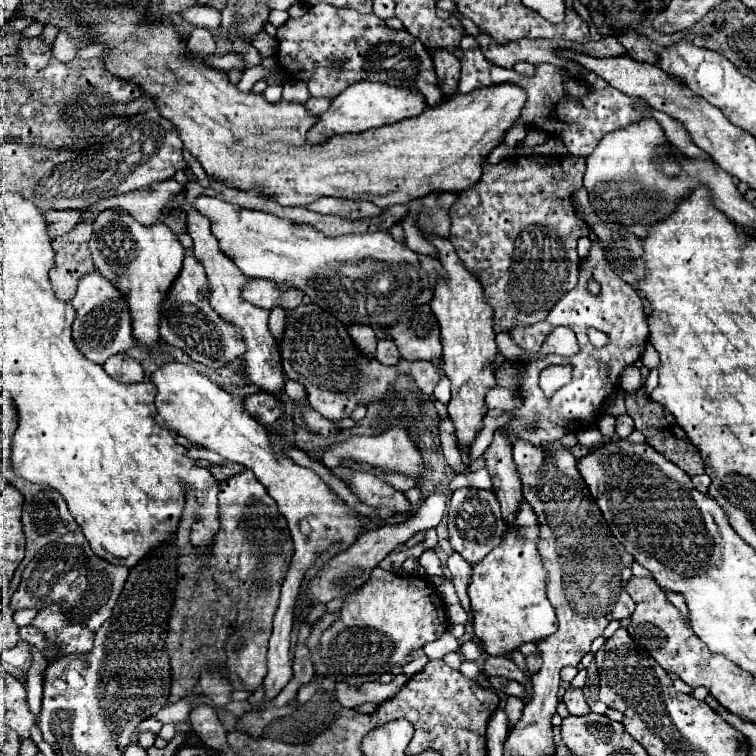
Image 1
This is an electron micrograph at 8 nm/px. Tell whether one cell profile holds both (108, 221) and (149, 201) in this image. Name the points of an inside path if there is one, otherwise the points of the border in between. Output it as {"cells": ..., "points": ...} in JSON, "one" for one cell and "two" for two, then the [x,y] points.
{"cells":"two","points":[[92,223],[96,216],[100,215],[100,212],[107,209],[115,209],[115,211],[129,212],[140,224],[150,225],[160,221],[175,232]]}

